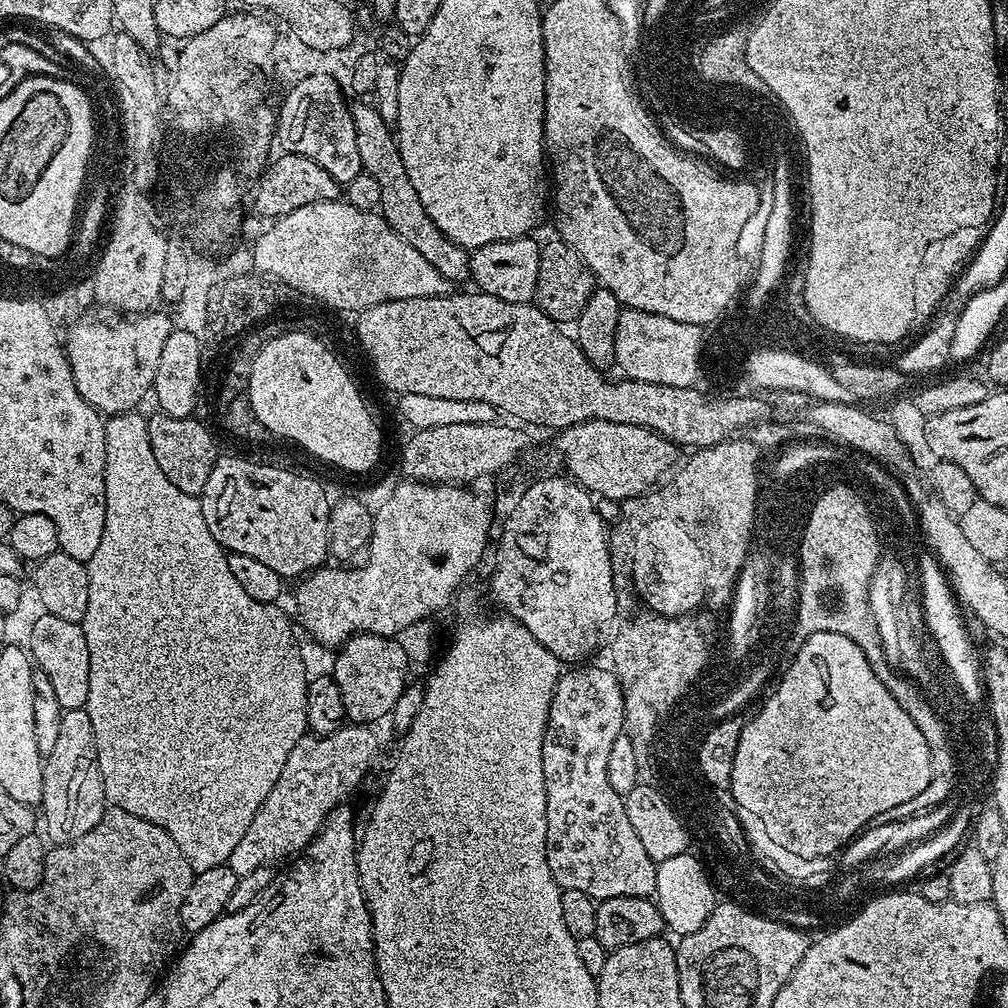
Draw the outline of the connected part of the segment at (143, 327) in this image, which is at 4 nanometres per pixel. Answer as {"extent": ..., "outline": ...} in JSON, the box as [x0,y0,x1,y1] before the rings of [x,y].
{"extent":[66,310,174,414],"outline":[[[161,310],[145,311],[137,315],[129,324],[121,328],[107,328],[102,321],[88,320],[85,324],[72,326],[67,333],[72,336],[72,341],[66,345],[68,361],[74,374],[74,382],[86,398],[90,406],[94,406],[101,414],[115,414],[118,412],[130,412],[137,407],[136,404],[144,395],[149,395],[154,378],[158,374],[158,362],[162,358],[162,346],[166,346],[166,338],[173,332],[174,325],[169,313]]]}

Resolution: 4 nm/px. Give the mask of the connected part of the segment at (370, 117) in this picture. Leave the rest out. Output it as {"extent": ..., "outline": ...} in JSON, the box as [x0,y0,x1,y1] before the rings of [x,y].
{"extent":[351,104,470,282],"outline":[[[368,104],[351,105],[354,118],[354,134],[358,138],[358,158],[363,171],[368,172],[382,190],[382,198],[378,212],[384,217],[398,234],[399,238],[414,246],[426,261],[430,262],[442,278],[451,282],[457,280],[467,281],[470,276],[470,252],[469,249],[455,244],[426,214],[422,206],[422,198],[418,198],[418,190],[410,182],[410,178],[404,173],[404,163],[400,146],[396,143],[393,129],[382,120],[381,114],[375,106]]]}

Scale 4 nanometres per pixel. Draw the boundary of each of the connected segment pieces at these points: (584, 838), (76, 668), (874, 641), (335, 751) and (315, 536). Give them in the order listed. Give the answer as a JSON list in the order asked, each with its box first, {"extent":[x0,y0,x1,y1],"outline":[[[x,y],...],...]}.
[{"extent":[542,666,657,901],"outline":[[[572,666],[561,671],[560,681],[556,684],[556,689],[550,702],[548,711],[548,725],[544,731],[544,741],[542,742],[542,770],[546,778],[546,862],[550,862],[550,874],[560,883],[561,889],[582,890],[582,894],[590,894],[594,901],[602,901],[606,898],[622,898],[623,896],[647,896],[651,897],[656,890],[656,865],[657,861],[646,854],[646,849],[642,846],[642,841],[638,839],[638,834],[634,830],[634,825],[630,823],[630,818],[626,815],[624,797],[614,790],[612,779],[608,773],[610,766],[610,754],[614,750],[614,742],[618,742],[620,736],[625,735],[626,720],[624,724],[624,712],[626,713],[626,690],[620,685],[620,678],[611,667],[608,668],[584,668],[588,666]]]},{"extent":[26,612,90,709],"outline":[[[44,612],[33,622],[26,648],[35,667],[50,678],[61,709],[82,708],[90,694],[90,650],[86,646],[84,625],[65,622],[62,618],[54,618],[54,614]]]},{"extent":[804,491,951,824],"outline":[[[842,491],[828,493],[825,501],[816,508],[812,524],[808,528],[807,539],[804,541],[804,596],[808,600],[808,624],[825,627],[827,632],[842,634],[853,640],[866,654],[883,685],[890,690],[890,694],[894,694],[894,702],[898,702],[898,706],[902,706],[902,710],[910,714],[914,726],[918,726],[918,730],[922,730],[926,738],[932,759],[932,771],[935,773],[926,790],[922,790],[922,794],[914,794],[914,798],[910,798],[910,802],[902,802],[902,806],[882,810],[882,814],[878,814],[875,819],[876,824],[897,824],[921,816],[931,808],[945,803],[949,799],[947,790],[951,773],[946,756],[944,731],[941,731],[940,724],[935,716],[932,716],[934,711],[930,708],[930,700],[924,695],[923,688],[903,674],[899,680],[890,680],[894,668],[884,653],[876,620],[872,617],[872,604],[868,600],[872,575],[882,557],[880,536],[876,533],[876,528],[878,524],[873,513],[861,507],[856,497]]]},{"extent":[230,722,380,876],"outline":[[[348,722],[332,732],[305,734],[294,742],[294,750],[290,750],[290,758],[286,758],[274,790],[270,790],[258,814],[254,814],[254,822],[242,834],[242,842],[234,846],[230,867],[236,876],[275,865],[280,855],[292,858],[303,853],[332,809],[349,799],[348,791],[363,778],[372,755],[379,750],[380,744],[368,728],[371,727],[364,722]]]},{"extent":[199,455,332,578],"outline":[[[221,455],[199,497],[202,518],[206,518],[210,534],[225,553],[247,554],[282,578],[303,577],[329,559],[328,519],[332,504],[327,490],[304,472],[259,464],[244,456]]]}]

